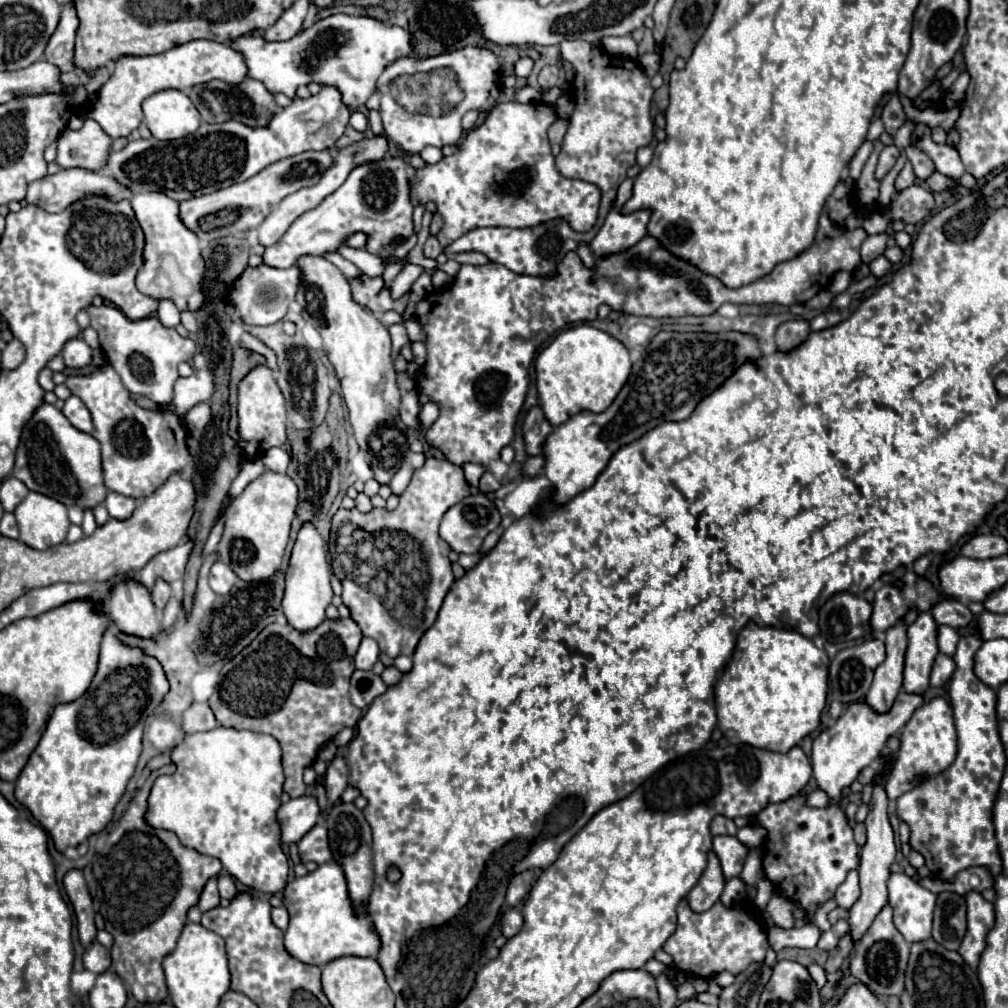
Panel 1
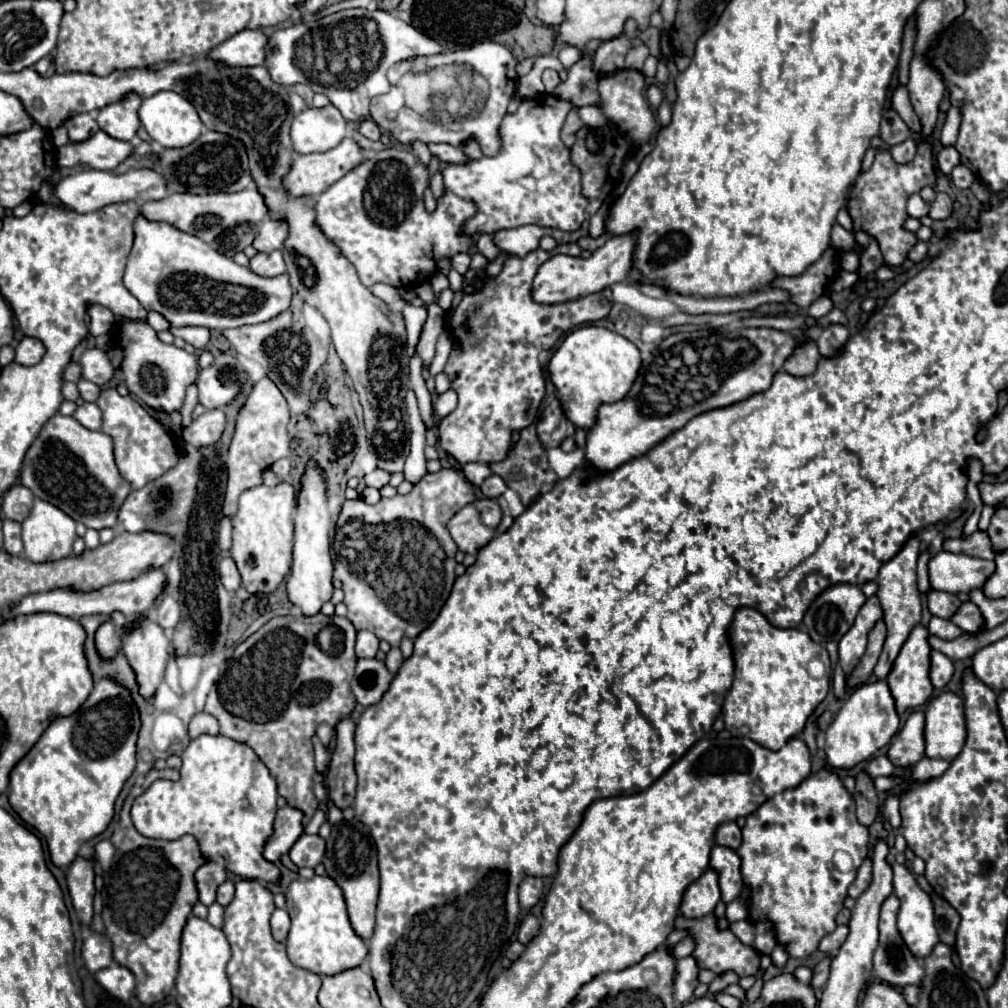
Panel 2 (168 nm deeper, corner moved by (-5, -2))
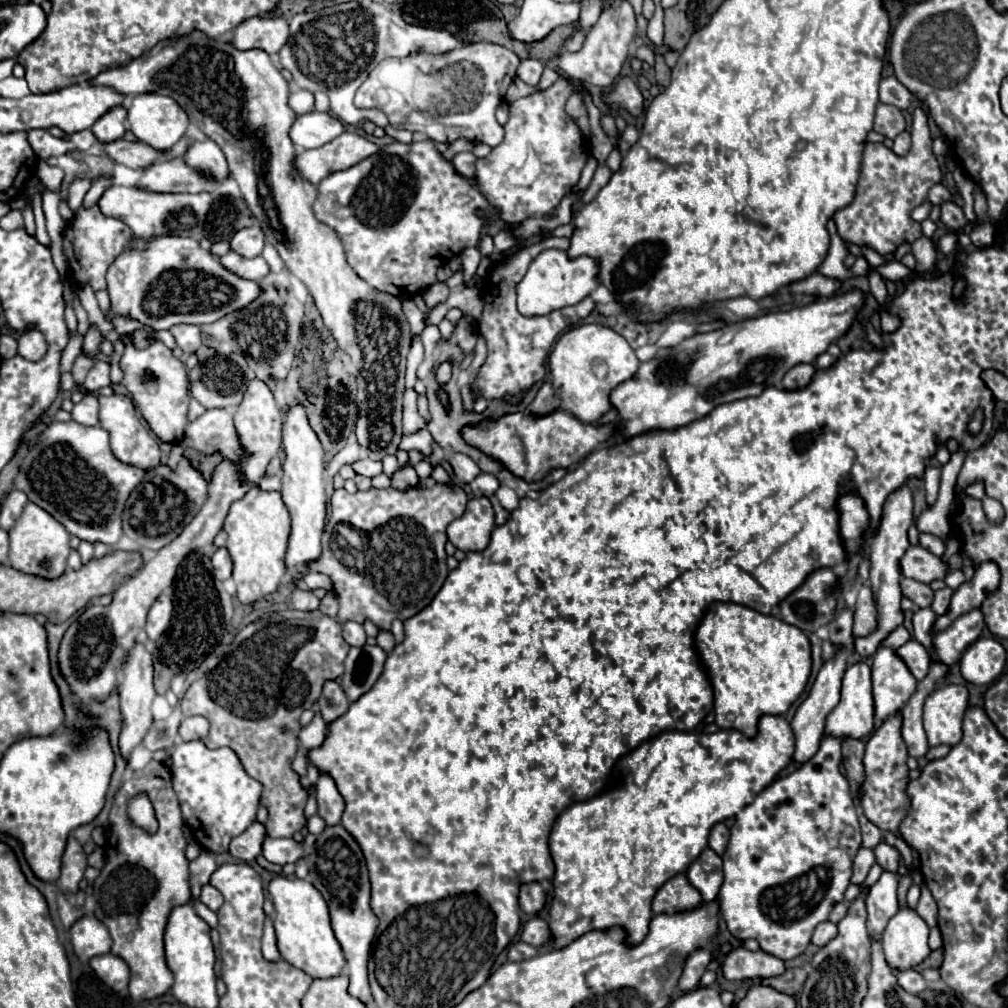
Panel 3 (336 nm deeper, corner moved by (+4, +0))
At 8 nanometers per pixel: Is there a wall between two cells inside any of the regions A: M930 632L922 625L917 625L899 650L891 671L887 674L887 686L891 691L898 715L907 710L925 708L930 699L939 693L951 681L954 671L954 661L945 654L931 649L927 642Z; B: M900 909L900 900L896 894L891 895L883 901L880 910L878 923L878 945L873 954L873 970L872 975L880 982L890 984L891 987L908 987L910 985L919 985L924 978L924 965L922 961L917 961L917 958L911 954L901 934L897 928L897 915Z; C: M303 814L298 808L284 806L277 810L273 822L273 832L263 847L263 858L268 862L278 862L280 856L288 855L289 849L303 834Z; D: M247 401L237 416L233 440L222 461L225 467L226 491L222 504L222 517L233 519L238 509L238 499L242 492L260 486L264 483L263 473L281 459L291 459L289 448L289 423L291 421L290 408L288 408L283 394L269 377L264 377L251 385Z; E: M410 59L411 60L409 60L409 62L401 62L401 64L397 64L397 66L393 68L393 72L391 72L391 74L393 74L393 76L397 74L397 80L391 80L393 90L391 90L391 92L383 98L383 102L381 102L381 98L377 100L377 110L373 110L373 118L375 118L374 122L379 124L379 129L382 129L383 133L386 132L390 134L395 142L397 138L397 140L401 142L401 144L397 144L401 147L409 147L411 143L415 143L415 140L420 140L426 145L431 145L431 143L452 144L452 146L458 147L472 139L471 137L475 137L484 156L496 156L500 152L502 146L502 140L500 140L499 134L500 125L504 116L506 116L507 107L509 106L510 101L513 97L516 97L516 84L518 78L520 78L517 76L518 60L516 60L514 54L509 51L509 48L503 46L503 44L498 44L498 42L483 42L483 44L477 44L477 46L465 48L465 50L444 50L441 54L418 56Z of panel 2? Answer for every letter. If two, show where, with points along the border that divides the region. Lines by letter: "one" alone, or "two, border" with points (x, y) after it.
A: two, border (932, 649), (929, 653), (928, 678), (935, 692)
B: one
C: one
D: one
E: one

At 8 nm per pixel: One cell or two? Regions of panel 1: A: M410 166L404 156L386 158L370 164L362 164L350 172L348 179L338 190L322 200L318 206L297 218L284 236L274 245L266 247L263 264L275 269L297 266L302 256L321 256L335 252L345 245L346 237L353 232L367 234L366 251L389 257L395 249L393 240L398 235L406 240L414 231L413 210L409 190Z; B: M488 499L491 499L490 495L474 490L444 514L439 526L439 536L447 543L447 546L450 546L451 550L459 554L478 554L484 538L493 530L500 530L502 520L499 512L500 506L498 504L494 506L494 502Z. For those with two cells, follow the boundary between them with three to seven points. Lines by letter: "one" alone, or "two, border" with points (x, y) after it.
A: one
B: one

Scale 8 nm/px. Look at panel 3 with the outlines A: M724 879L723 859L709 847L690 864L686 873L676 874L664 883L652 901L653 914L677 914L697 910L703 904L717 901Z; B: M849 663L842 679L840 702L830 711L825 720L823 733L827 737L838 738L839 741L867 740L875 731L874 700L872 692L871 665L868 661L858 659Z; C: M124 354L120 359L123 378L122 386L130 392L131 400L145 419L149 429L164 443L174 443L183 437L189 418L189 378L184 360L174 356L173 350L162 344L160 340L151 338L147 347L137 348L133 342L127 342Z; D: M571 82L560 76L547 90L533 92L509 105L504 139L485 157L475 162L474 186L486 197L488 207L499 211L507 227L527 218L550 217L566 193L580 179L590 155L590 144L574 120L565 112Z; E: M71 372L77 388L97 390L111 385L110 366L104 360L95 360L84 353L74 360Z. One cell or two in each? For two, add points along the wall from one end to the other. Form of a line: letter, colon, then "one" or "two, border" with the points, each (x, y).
A: two, border (685, 873), (689, 883), (705, 902)
B: one
C: one
D: one
E: two, border (95, 360), (86, 371), (82, 387)

